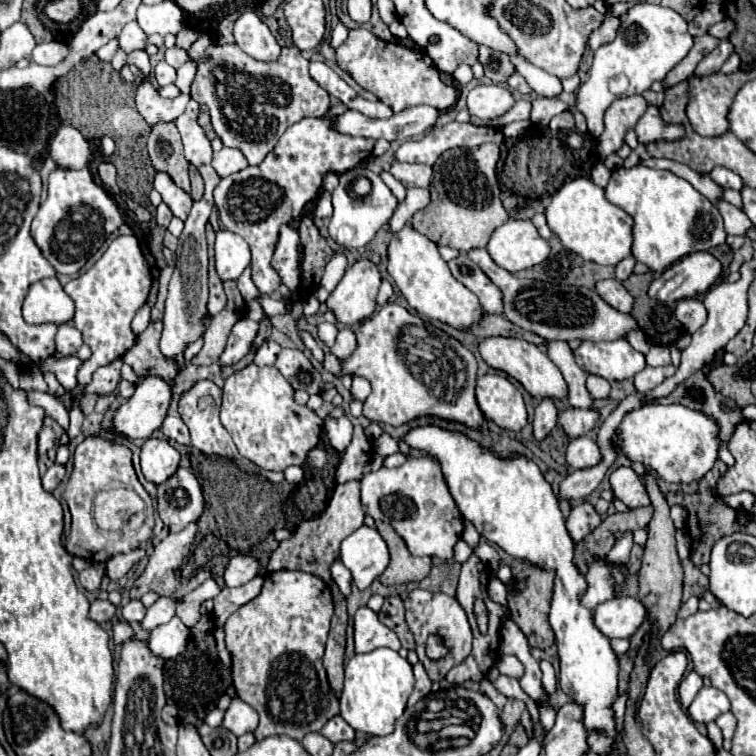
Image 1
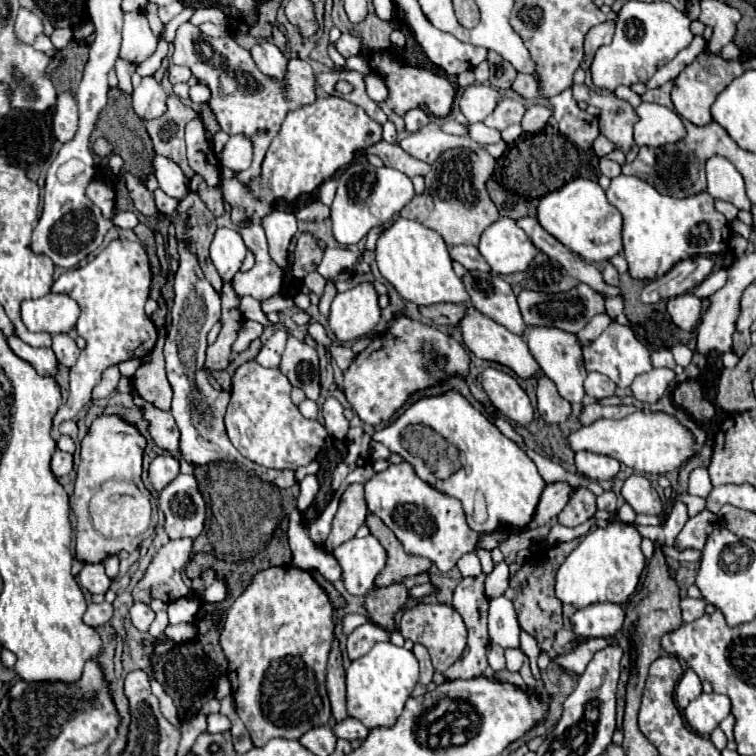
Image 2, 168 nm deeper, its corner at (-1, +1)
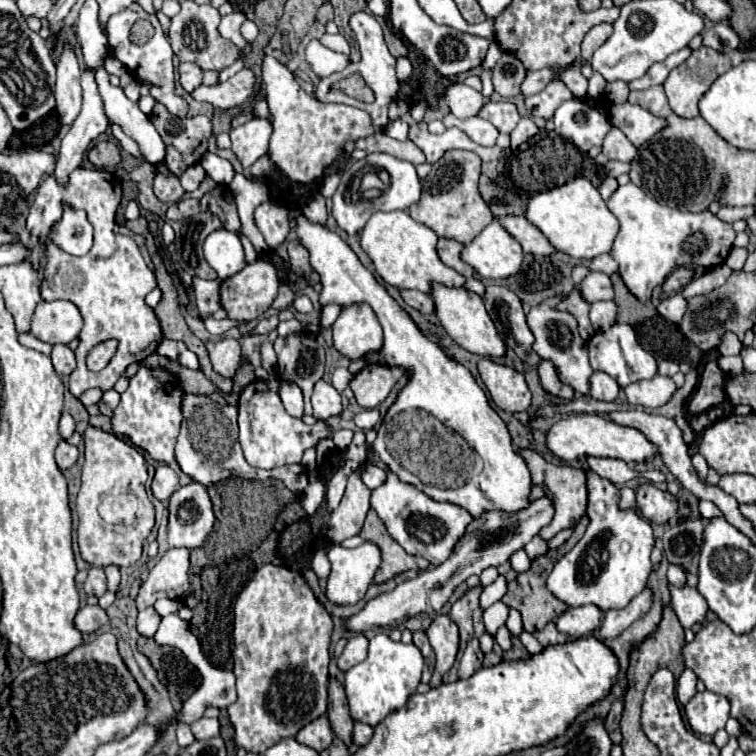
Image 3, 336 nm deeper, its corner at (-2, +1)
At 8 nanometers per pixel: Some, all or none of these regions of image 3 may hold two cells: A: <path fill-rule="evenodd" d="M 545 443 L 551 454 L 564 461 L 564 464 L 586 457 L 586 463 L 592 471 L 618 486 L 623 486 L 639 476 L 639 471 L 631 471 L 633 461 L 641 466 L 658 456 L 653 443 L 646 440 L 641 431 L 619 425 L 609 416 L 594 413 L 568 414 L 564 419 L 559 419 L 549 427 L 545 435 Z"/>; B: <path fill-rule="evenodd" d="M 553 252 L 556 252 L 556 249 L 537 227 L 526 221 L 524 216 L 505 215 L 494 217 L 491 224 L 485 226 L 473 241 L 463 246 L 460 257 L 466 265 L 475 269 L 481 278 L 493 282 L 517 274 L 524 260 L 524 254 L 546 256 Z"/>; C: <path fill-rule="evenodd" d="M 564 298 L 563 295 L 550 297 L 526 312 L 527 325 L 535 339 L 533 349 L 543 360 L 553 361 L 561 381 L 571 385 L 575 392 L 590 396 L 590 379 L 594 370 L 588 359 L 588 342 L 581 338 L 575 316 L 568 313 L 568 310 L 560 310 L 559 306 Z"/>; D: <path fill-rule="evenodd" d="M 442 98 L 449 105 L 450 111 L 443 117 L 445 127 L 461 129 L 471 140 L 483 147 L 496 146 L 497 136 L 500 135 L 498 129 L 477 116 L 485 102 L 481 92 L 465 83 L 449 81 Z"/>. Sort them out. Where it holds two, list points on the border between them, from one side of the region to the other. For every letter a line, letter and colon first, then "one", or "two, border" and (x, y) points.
A: two, border (587, 458), (590, 455), (621, 458), (631, 465)
B: two, border (494, 220), (517, 241), (524, 253)
C: one
D: two, border (450, 113), (459, 118), (476, 116)

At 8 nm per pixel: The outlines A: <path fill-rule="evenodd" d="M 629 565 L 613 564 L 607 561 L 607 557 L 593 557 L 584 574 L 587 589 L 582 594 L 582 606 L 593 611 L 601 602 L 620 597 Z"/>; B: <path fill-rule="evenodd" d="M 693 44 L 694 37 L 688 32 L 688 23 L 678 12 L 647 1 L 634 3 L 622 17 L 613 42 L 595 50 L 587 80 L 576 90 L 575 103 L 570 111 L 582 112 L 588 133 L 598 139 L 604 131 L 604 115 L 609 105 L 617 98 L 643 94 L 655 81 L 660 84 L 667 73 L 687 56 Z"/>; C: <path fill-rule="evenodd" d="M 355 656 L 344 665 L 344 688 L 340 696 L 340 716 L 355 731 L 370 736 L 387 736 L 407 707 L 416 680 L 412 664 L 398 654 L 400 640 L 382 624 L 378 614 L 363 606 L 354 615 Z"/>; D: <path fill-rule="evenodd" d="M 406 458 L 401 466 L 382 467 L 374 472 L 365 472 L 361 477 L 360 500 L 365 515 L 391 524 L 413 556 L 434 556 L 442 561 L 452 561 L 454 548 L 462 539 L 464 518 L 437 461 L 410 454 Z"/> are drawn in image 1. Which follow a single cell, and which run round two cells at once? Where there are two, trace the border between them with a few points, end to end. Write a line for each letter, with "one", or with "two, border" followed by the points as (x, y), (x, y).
A: one
B: one
C: two, border (397, 651), (390, 647), (381, 646), (368, 652), (355, 654)
D: one

